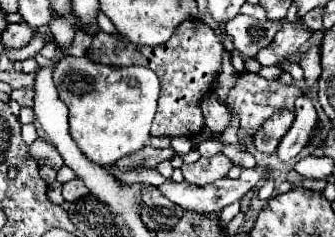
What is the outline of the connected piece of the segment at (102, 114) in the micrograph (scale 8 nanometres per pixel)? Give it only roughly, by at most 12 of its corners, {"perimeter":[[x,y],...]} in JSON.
{"perimeter":[[64,56],[70,136],[112,166],[140,150],[160,94],[142,66]]}

